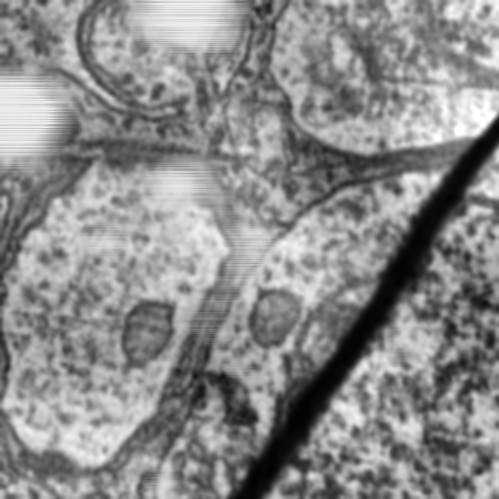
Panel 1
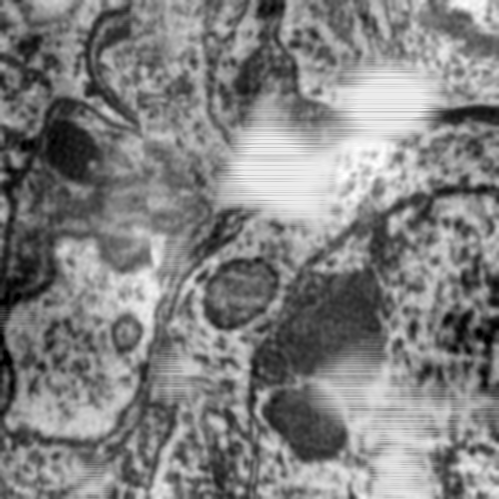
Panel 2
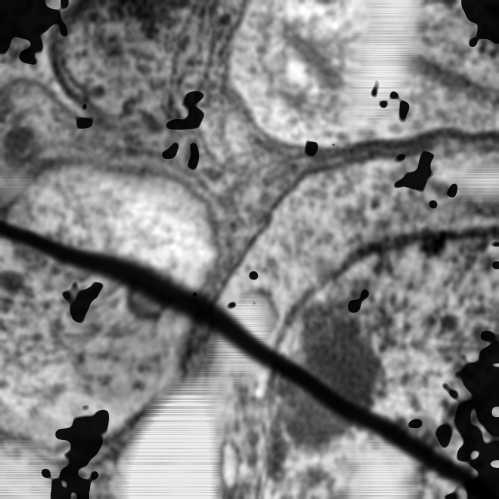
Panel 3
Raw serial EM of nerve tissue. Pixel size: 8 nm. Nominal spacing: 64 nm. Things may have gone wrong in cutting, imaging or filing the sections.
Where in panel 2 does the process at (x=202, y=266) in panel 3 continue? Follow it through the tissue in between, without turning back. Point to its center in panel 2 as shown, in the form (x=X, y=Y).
(x=74, y=377)

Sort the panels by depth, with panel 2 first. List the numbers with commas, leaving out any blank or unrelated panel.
2, 1, 3

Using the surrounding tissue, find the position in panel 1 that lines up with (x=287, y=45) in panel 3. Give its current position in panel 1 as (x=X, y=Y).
(x=333, y=32)

